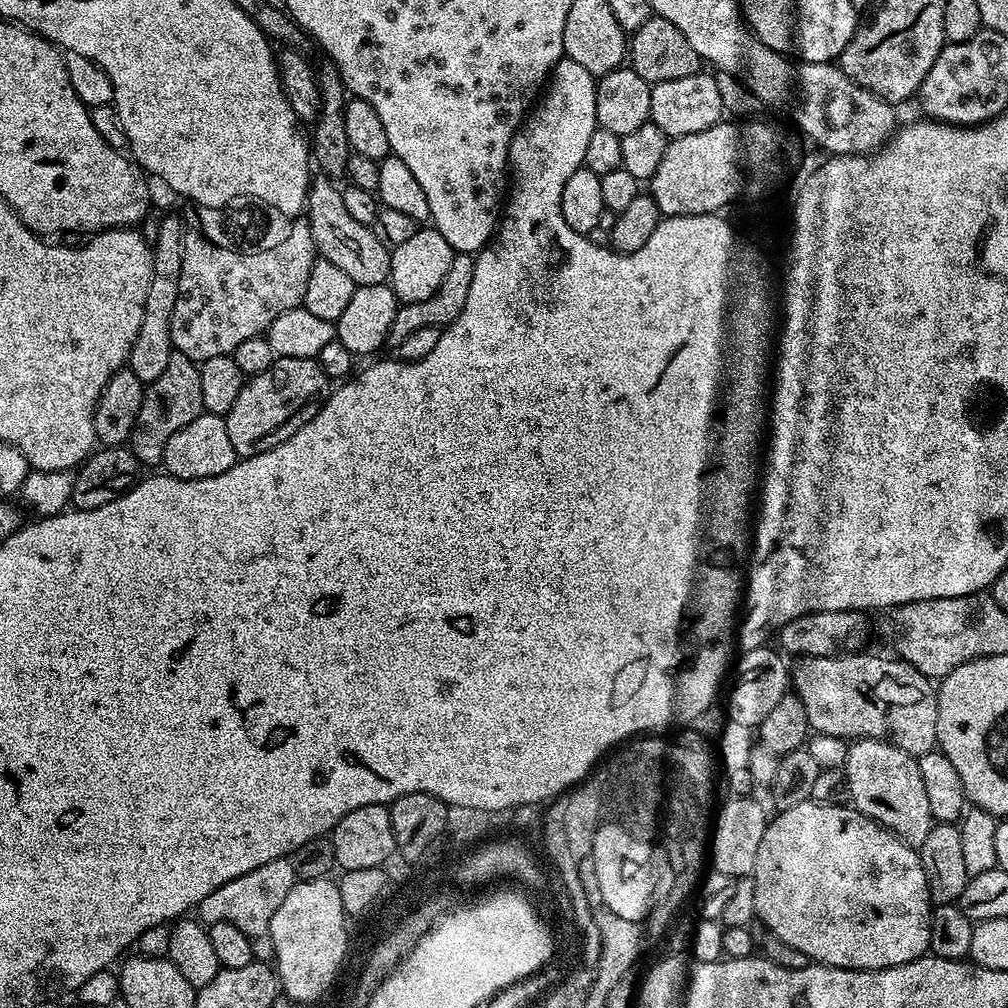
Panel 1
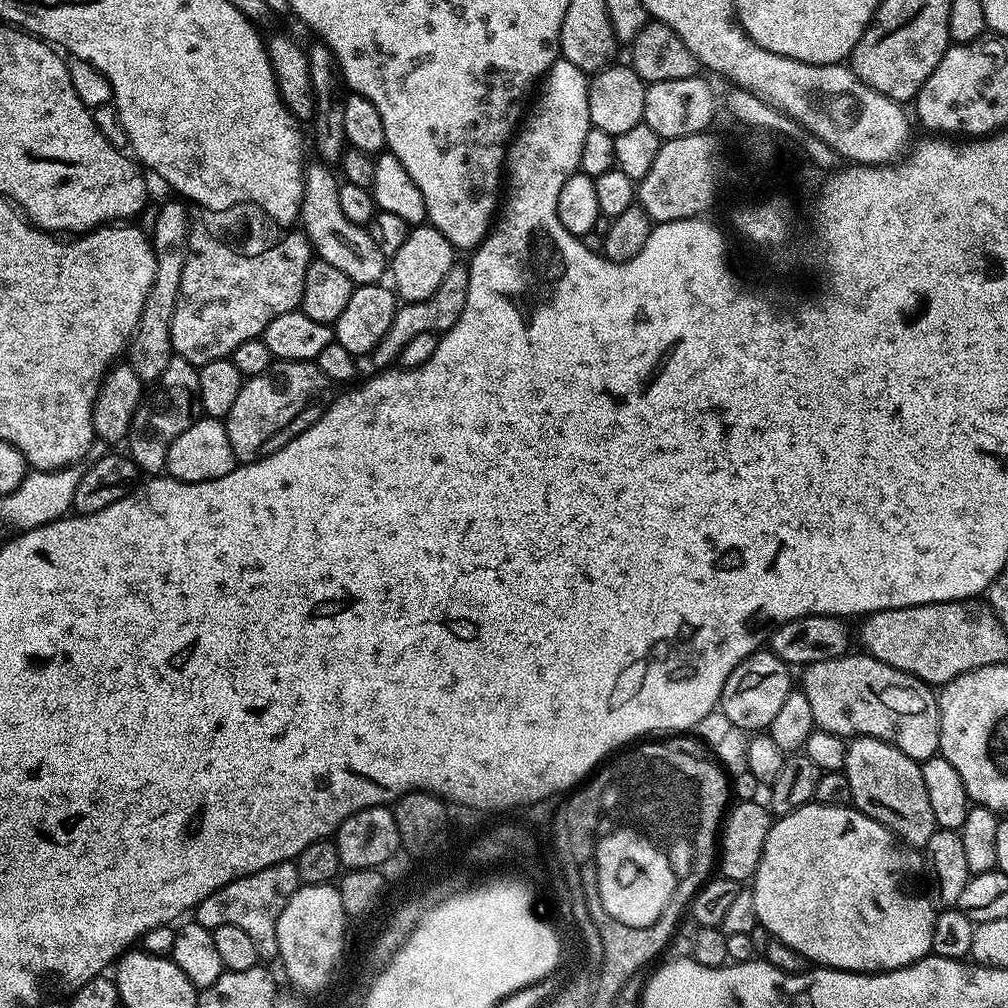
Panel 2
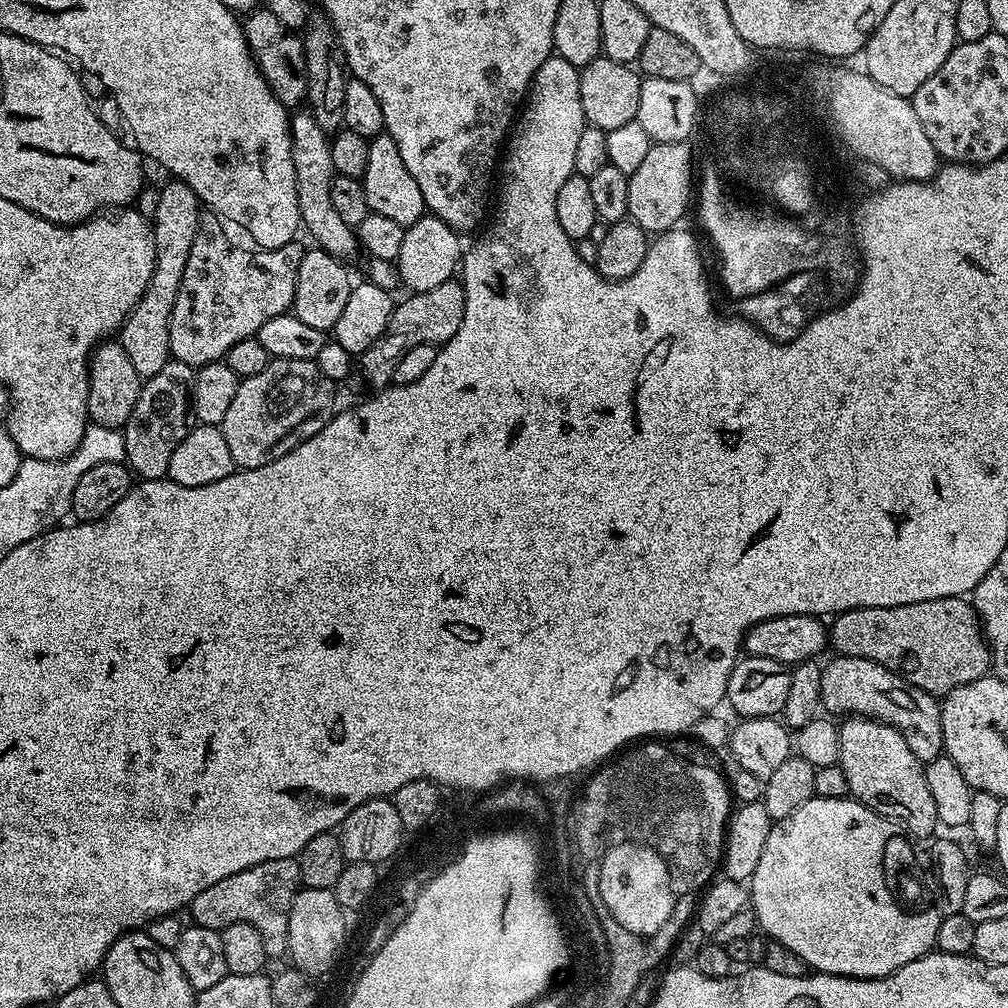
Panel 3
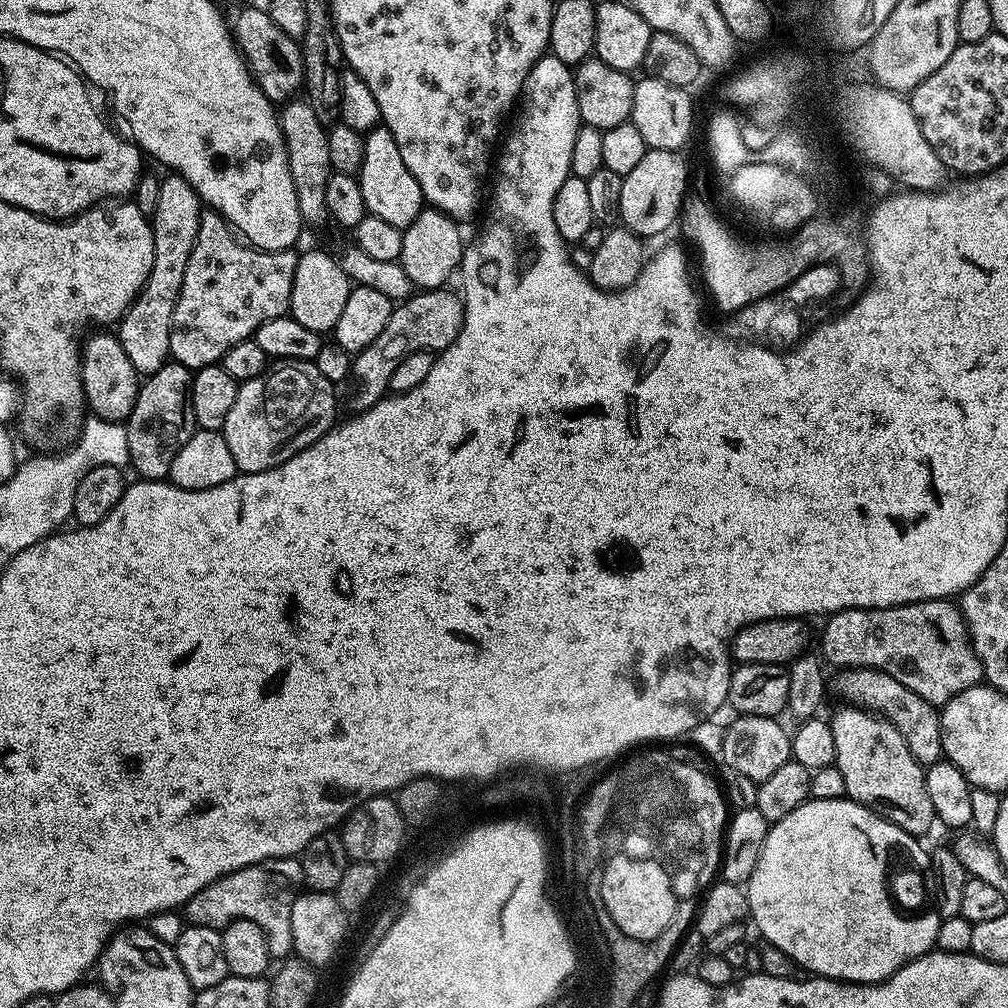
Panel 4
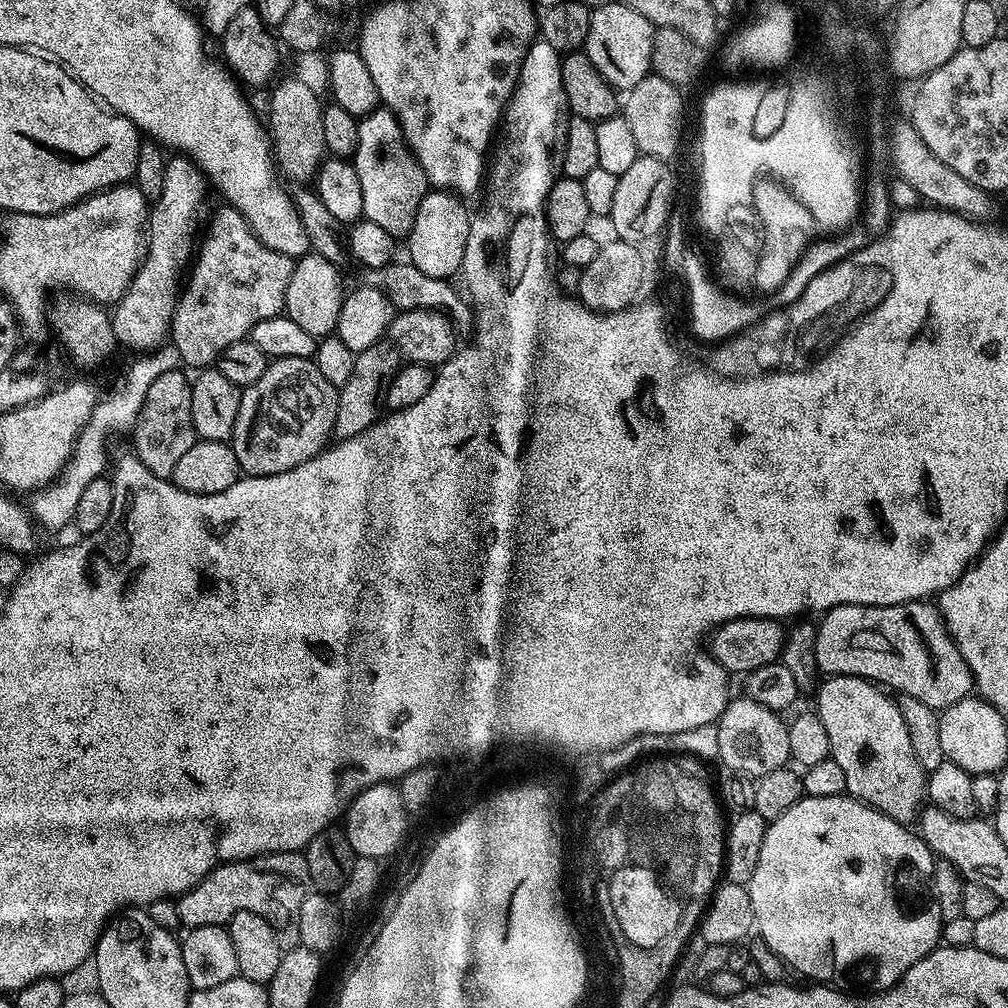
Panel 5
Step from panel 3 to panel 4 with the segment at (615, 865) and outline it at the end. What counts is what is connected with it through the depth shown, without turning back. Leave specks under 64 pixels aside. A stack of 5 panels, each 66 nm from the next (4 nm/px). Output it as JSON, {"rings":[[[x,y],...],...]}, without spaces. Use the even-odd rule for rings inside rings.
{"rings":[[[616,854],[603,865],[600,877],[602,902],[610,910],[610,918],[624,936],[635,940],[658,938],[670,926],[676,913],[678,897],[672,889],[672,877],[667,868],[657,859],[640,859]]]}

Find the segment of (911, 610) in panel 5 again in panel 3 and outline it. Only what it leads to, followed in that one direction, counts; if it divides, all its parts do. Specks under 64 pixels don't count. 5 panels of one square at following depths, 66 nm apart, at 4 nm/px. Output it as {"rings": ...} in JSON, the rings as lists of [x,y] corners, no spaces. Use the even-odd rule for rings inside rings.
{"rings":[[[943,596],[889,608],[855,608],[839,613],[832,622],[830,644],[839,655],[878,662],[937,698],[990,672],[990,649],[980,617],[964,596]]]}

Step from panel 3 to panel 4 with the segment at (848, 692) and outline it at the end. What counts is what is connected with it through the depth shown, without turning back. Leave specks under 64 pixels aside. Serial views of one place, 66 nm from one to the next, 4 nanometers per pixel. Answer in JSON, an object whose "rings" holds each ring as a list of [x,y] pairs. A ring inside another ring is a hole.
{"rings":[[[854,668],[843,673],[840,680],[841,688],[859,705],[869,706],[877,710],[895,725],[902,734],[910,754],[919,764],[930,765],[937,762],[944,756],[942,746],[942,730],[940,729],[940,714],[937,705],[926,702],[914,690],[902,686],[898,678],[890,678],[890,674],[879,672],[877,668]]]}

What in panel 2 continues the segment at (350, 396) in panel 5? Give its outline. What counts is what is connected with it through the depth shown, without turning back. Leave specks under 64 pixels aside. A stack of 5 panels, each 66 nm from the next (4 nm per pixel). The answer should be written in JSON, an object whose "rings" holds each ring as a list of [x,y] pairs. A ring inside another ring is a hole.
{"rings":[[[456,262],[446,273],[446,278],[442,278],[438,290],[434,290],[434,294],[430,294],[430,298],[401,303],[396,309],[396,317],[390,330],[386,330],[382,342],[378,342],[378,346],[370,353],[373,369],[387,370],[393,367],[397,363],[402,346],[406,346],[406,342],[410,342],[410,338],[415,338],[418,334],[449,332],[454,326],[454,322],[458,322],[458,318],[466,306],[466,290],[469,286],[470,278],[467,267],[463,263]]]}

